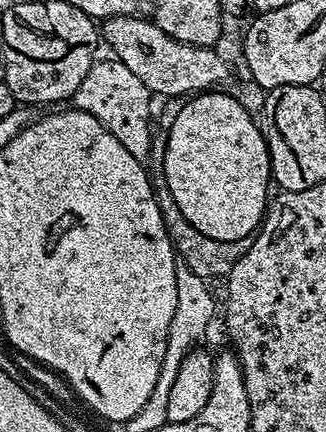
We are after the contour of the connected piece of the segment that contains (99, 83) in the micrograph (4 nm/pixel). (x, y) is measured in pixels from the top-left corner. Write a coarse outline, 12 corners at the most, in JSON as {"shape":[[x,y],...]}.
{"shape":[[115,57],[94,60],[73,94],[146,162],[153,94]]}

